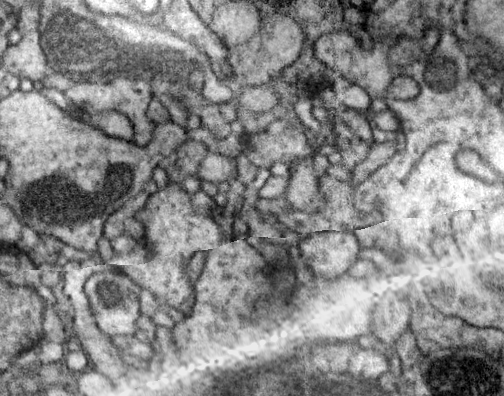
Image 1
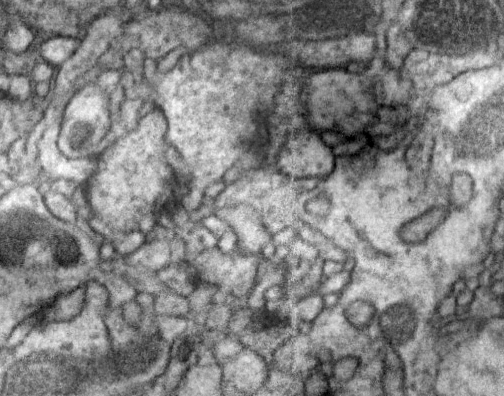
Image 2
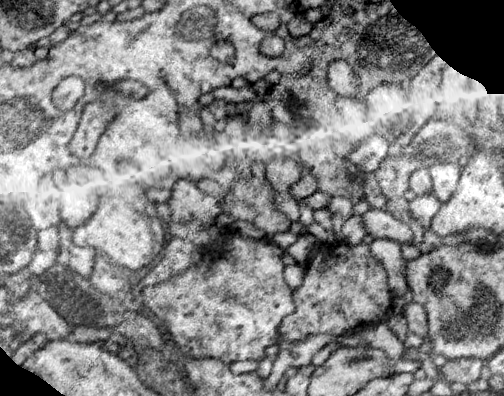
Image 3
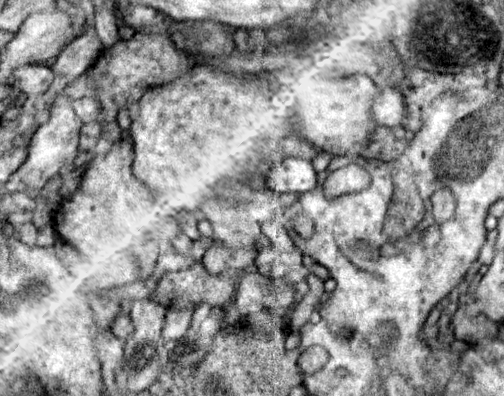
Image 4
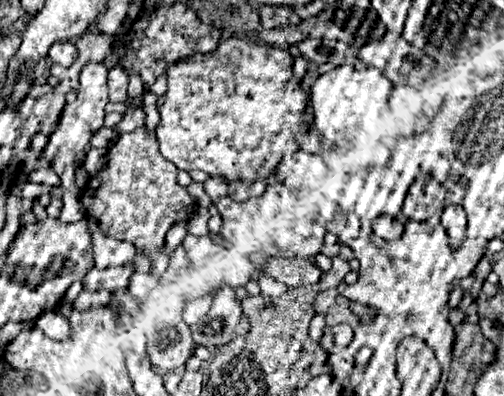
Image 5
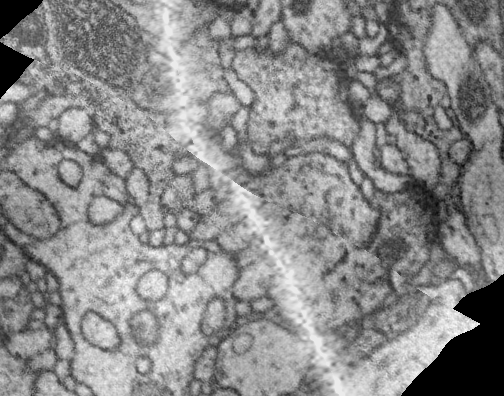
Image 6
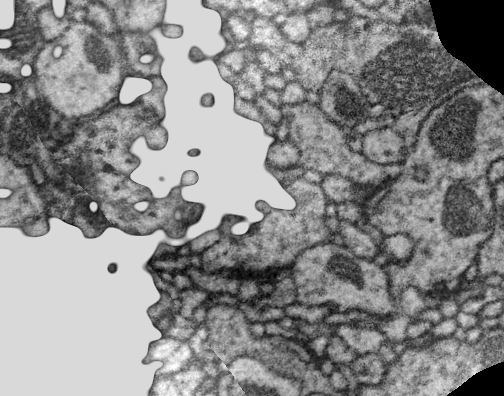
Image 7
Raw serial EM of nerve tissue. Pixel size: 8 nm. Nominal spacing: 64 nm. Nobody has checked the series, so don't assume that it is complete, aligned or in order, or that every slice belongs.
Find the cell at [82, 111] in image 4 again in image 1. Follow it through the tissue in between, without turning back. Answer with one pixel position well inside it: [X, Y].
[128, 344]

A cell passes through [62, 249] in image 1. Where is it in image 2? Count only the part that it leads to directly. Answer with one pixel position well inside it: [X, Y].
[27, 175]

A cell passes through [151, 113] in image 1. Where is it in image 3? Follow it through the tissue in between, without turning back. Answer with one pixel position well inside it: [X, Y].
[445, 176]

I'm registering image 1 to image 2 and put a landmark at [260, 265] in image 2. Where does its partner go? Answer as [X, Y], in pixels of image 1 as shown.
[311, 144]

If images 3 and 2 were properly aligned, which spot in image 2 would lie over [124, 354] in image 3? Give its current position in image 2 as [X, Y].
[271, 0]

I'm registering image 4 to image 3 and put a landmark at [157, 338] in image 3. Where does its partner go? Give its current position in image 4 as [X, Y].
[224, 64]

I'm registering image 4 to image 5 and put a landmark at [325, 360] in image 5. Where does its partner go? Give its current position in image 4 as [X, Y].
[300, 379]

